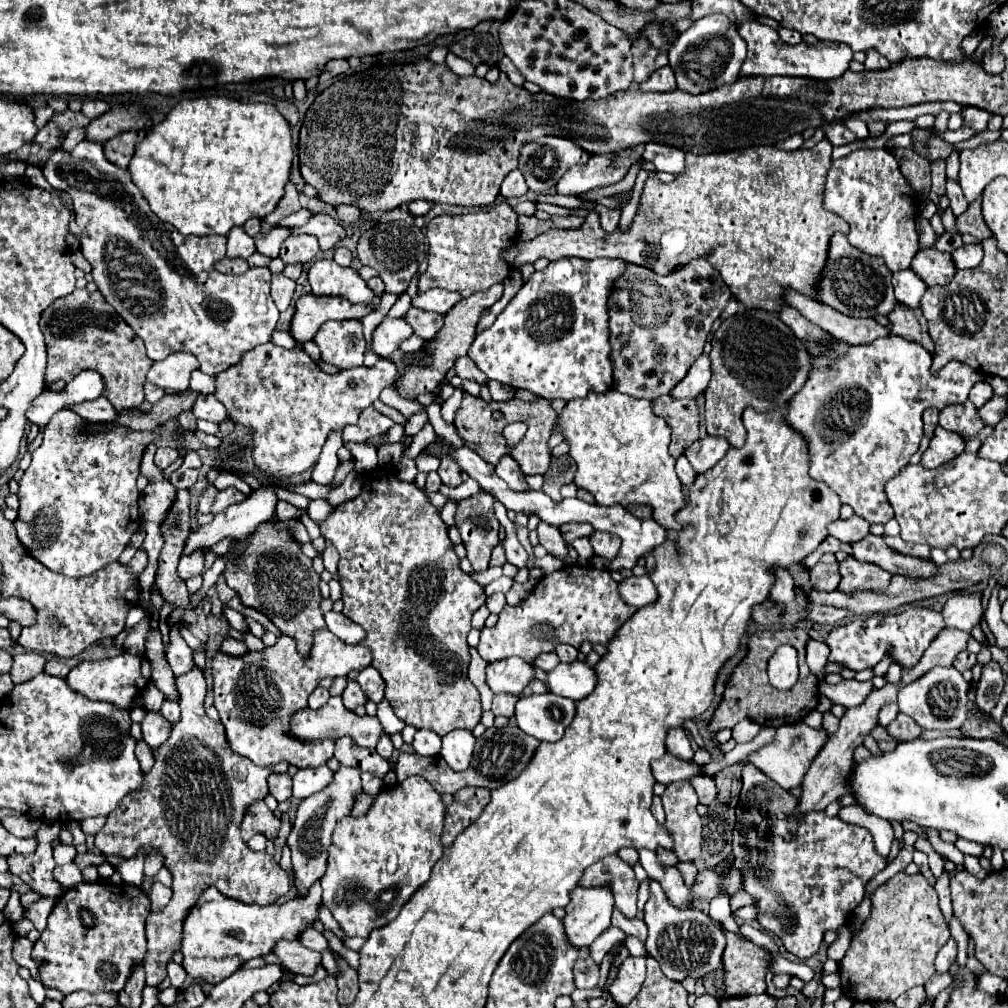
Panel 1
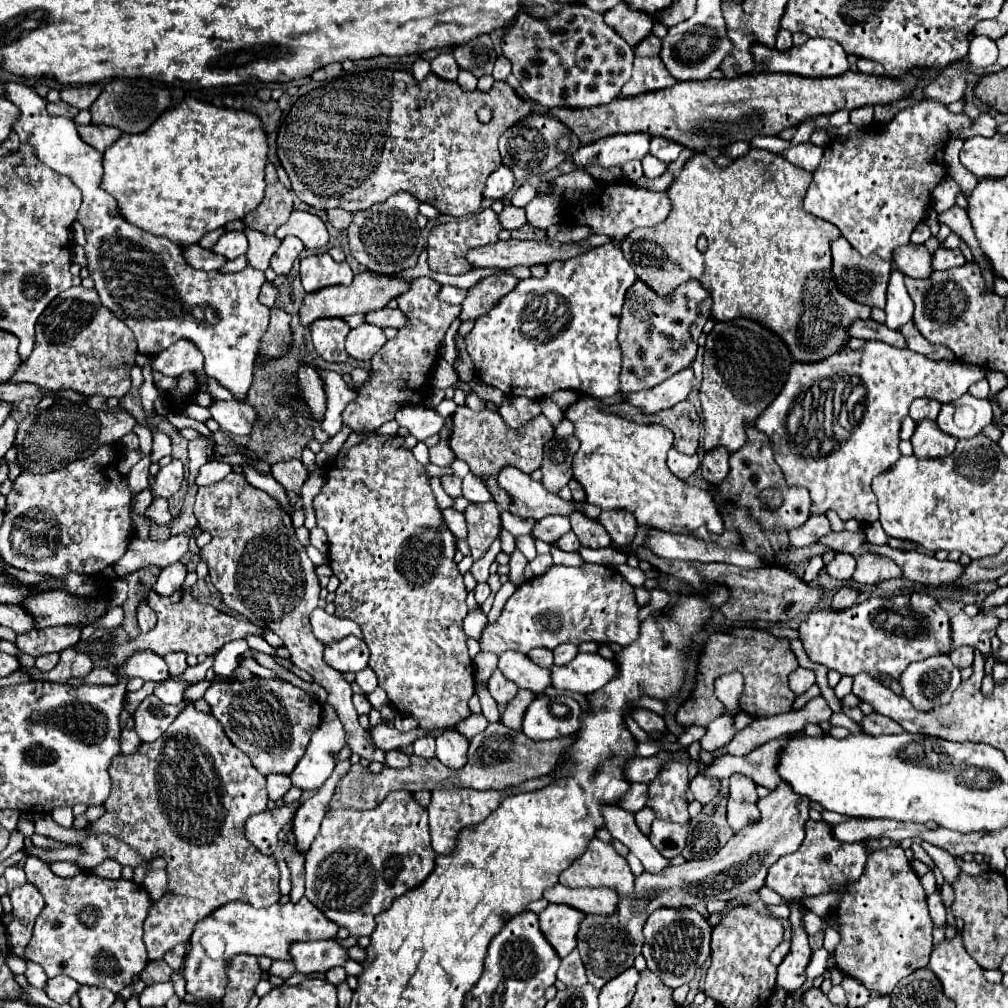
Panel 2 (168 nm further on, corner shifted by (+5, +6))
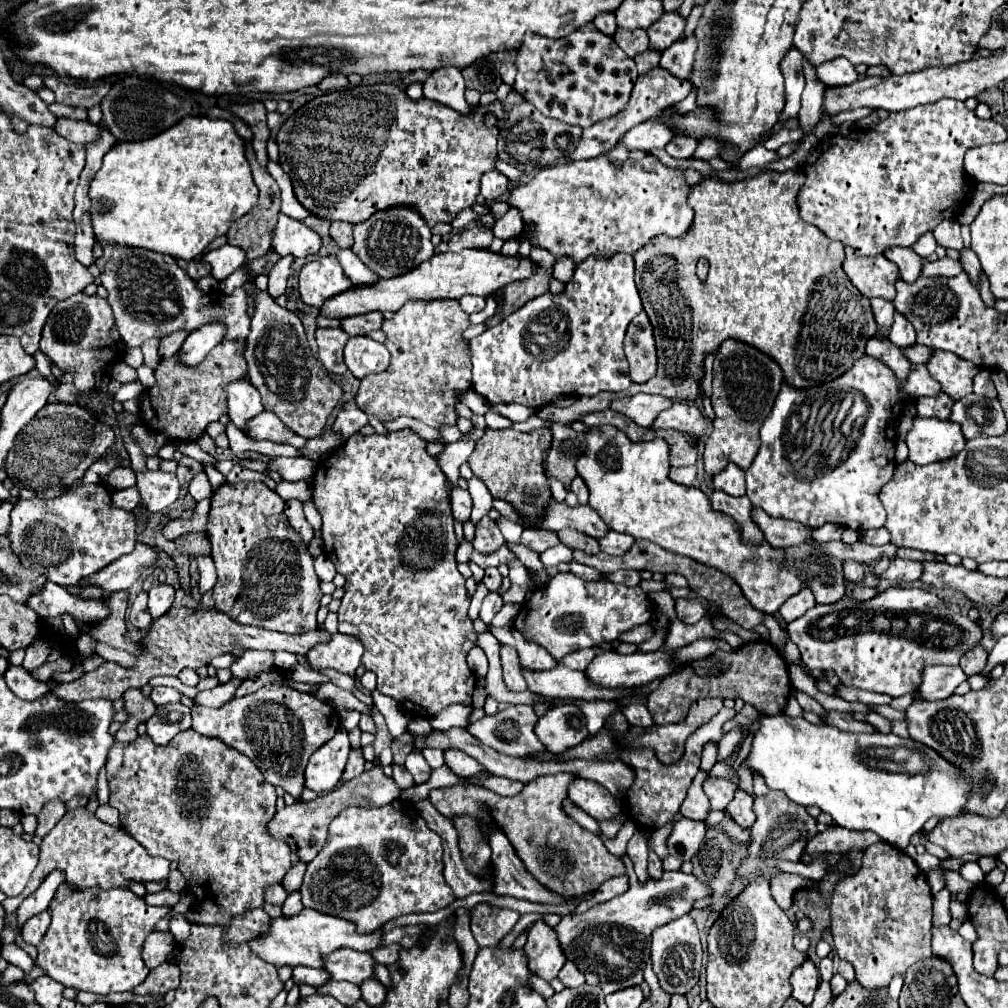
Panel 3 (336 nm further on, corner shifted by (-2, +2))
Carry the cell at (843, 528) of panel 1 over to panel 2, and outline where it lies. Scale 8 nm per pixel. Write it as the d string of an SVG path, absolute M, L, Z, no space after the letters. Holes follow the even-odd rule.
M809 516L803 526L789 532L789 542L791 546L809 546L829 532L829 520L825 516Z

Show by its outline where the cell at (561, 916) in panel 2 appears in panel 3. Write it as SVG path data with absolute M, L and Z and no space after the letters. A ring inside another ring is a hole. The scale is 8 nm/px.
M538 920L530 926L524 950L528 950L528 962L532 962L532 970L536 970L536 976L548 982L556 978L566 964L566 956L560 948L556 930L544 920Z

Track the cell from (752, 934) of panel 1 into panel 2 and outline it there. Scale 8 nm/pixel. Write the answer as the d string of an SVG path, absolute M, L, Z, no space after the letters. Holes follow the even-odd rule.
M659 908L655 910L643 928L645 946L643 956L647 960L647 968L653 970L669 988L679 988L689 984L701 964L709 958L711 948L711 926L709 922L691 908Z

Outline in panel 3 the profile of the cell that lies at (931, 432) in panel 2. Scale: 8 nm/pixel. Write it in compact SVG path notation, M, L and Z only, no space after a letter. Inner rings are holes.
M914 418L914 428L908 432L906 436L906 444L908 444L908 460L912 460L914 464L932 464L932 462L940 462L946 458L956 456L966 440L960 434L960 426L956 426L950 420L938 420L938 418Z

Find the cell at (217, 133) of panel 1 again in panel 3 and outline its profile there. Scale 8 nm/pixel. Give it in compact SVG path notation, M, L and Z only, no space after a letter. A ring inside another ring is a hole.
M186 116L176 126L144 142L116 142L90 184L92 226L98 242L140 246L174 258L196 258L214 238L258 204L258 188L246 156L246 142L228 120Z

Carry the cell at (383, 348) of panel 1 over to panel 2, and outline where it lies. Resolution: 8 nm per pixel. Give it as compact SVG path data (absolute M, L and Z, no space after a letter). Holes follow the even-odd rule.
M361 324L353 328L345 338L345 350L355 360L371 360L387 342L379 326Z

